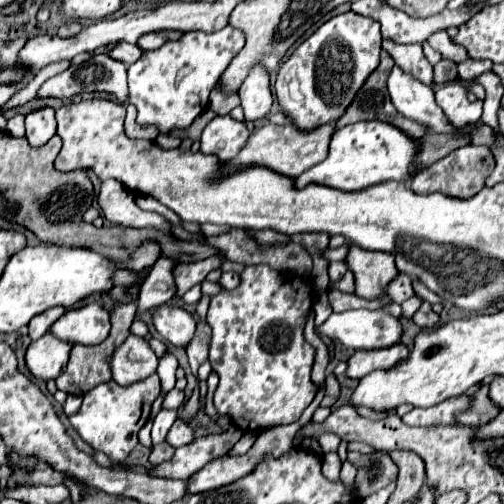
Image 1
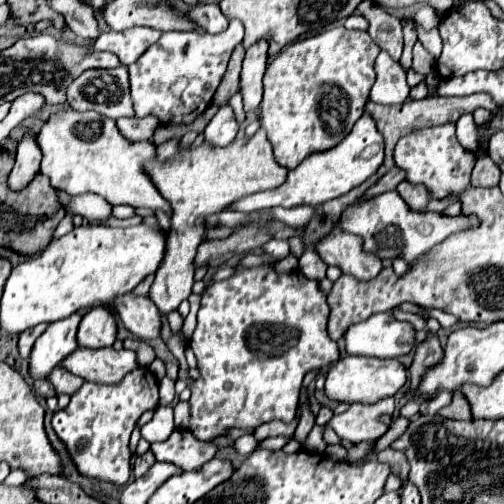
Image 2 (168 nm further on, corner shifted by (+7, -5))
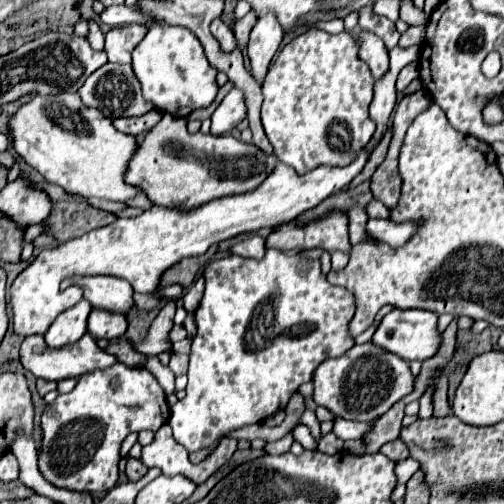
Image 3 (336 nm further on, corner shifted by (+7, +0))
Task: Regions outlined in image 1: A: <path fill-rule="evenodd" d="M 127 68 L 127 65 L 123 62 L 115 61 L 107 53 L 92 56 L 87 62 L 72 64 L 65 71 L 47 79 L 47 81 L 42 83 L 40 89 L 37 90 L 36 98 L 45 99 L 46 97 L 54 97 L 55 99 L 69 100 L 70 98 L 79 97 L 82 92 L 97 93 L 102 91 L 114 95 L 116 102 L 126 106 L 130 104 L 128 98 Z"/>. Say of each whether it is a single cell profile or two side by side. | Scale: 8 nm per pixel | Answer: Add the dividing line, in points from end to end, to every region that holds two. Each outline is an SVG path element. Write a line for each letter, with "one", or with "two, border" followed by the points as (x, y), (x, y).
A: one

